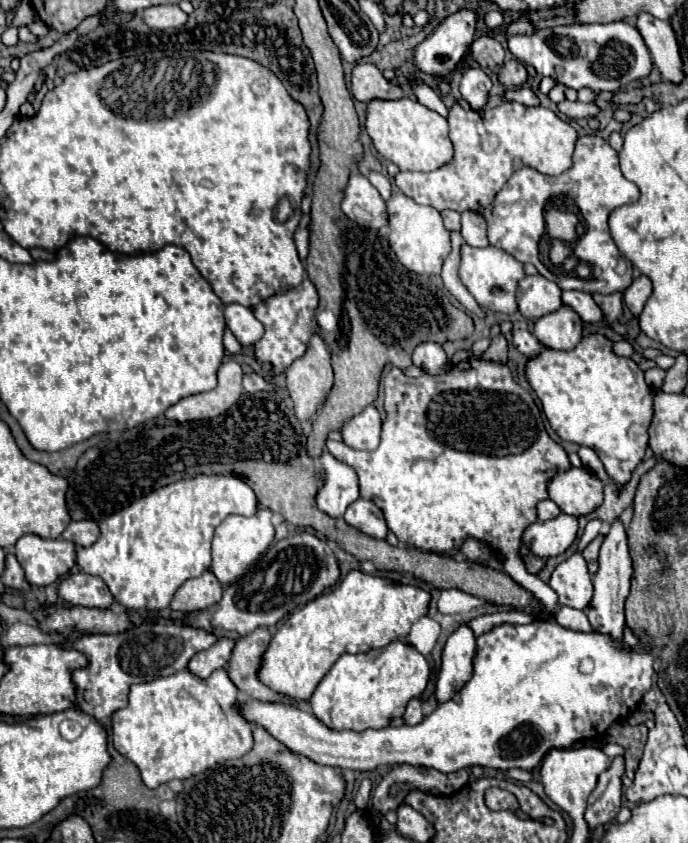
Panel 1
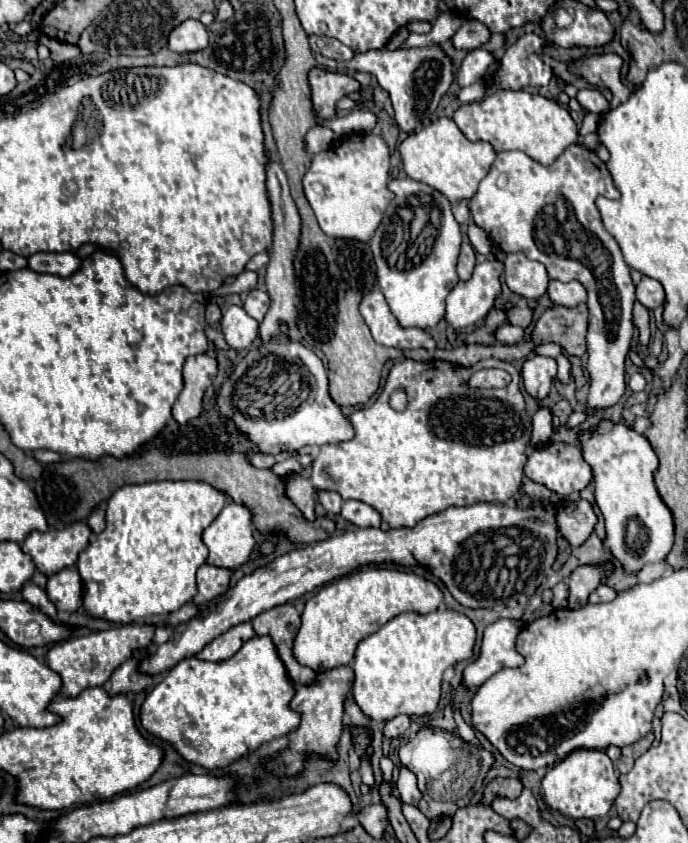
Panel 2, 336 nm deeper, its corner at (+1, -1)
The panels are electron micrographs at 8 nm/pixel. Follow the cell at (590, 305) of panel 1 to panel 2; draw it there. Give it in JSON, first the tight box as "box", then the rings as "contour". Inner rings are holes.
{"box":[549,281,587,307],"contour":[[[549,281],[549,297],[555,305],[567,305],[567,307],[575,307],[579,303],[587,301],[587,291],[579,281]]]}

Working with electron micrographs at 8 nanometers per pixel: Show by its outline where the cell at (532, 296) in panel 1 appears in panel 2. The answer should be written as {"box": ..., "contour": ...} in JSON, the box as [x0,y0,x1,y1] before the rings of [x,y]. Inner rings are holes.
{"box":[505,253,549,299],"contour":[[[509,253],[505,259],[505,283],[521,297],[539,299],[547,291],[549,275],[539,261],[527,259],[523,253]]]}

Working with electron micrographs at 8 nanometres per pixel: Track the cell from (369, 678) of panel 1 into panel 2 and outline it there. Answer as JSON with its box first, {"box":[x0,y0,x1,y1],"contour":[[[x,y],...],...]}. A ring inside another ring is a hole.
{"box":[353,609,477,721],"contour":[[[451,609],[401,613],[359,643],[353,659],[355,703],[373,721],[387,721],[401,713],[433,713],[441,697],[443,671],[463,659],[471,659],[475,637],[477,631],[471,619]]]}

